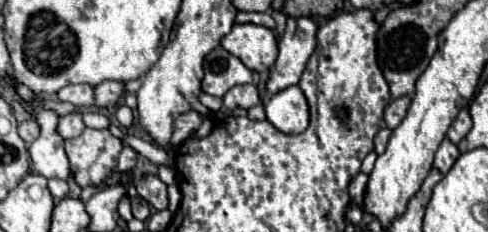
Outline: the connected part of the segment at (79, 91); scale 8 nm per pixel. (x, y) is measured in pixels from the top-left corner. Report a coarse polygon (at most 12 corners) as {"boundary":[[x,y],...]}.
{"boundary":[[66,85],[58,91],[60,101],[76,107],[94,105],[92,85]]}

